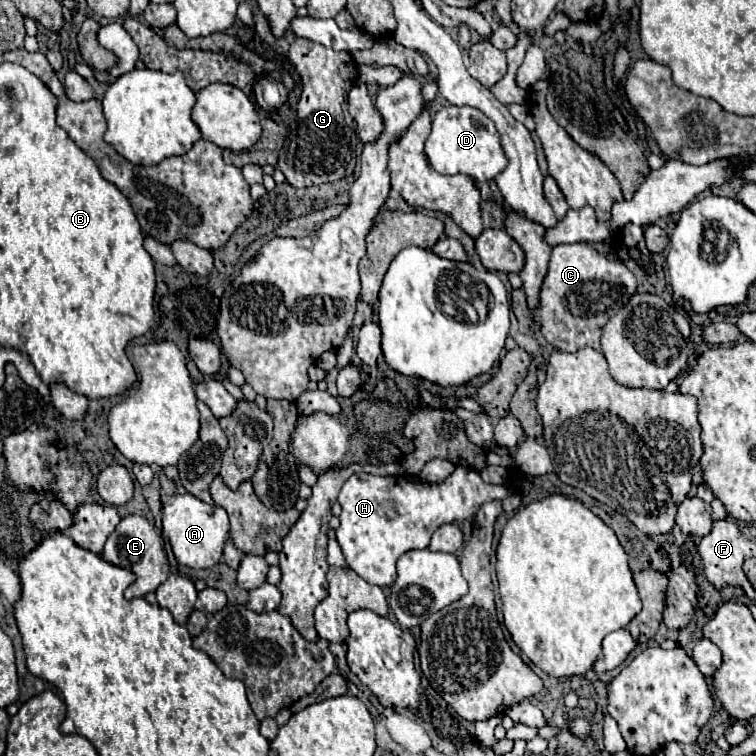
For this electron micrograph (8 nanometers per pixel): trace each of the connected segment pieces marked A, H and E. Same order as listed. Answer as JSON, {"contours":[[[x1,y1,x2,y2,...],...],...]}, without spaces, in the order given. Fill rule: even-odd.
{"contours":[[[179,494,173,498,171,504,163,506,163,534,169,538,173,554,175,554,179,564,195,568,195,570,211,568,223,556,223,546,225,546,227,536,229,536,229,516,221,506,209,506,209,504,201,502,199,498,195,498,193,494]],[[457,466,455,472,441,484,411,482,405,476,373,476,353,474,339,492,339,504,343,512,339,516,341,526,337,530,337,542,343,550,347,566,355,570,363,580,377,586,391,586,397,578,395,562,401,554,427,548,431,534,449,522,459,522,475,516,477,508,489,500,503,500,511,496,509,484,493,486,485,484,481,476,471,470]],[[127,516,119,522,119,526,115,528,115,532,111,532,111,536,105,542,105,550,103,550,103,560,107,560,109,564,115,564,119,568,127,568,135,574,135,582,131,588,125,590,125,598,133,600,133,598,143,598,149,592,155,592,159,584,163,584,169,576,169,562,163,550,163,538,161,534,141,516]]]}

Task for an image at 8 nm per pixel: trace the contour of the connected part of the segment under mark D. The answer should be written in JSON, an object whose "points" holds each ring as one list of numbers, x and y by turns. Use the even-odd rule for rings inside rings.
{"points":[[443,104,439,108,433,118,431,134,425,142,425,154,439,174,467,174,475,182,489,182,507,166,501,136,493,120,471,106]]}

